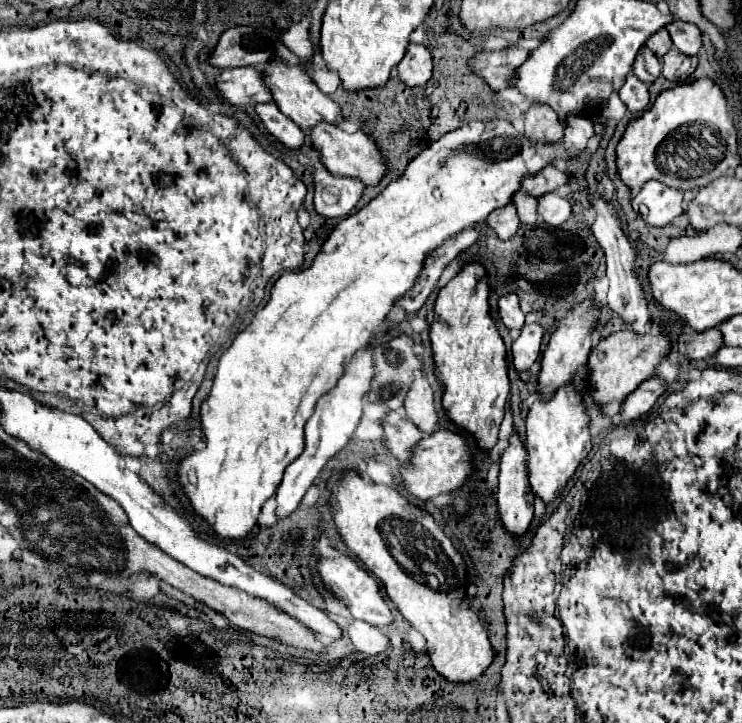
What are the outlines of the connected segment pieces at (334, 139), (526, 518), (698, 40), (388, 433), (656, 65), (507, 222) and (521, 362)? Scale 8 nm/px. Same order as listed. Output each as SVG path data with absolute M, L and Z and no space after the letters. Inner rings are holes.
M318 124L316 128L310 130L310 138L312 138L312 146L316 150L322 152L322 160L324 166L338 176L352 176L352 178L360 178L366 186L378 186L380 180L386 176L388 168L386 168L386 158L380 154L380 148L376 144L376 138L364 134L362 130L348 134L344 130L340 130L338 126L332 124Z
M514 432L510 436L510 444L504 450L502 458L500 458L500 484L498 484L498 510L500 510L500 518L504 522L504 528L516 536L522 536L530 530L530 522L534 518L534 494L532 488L528 484L528 472L526 472L526 448L522 438L518 436L518 432Z
M676 20L676 22L668 24L666 30L670 32L670 38L672 38L674 46L680 52L684 52L688 56L696 56L698 54L700 46L702 46L702 32L694 24Z
M390 412L384 422L384 444L388 450L400 460L400 464L410 464L412 450L422 440L422 432L416 428L416 424L402 420L396 412Z
M644 46L644 48L638 52L638 58L636 58L636 62L634 62L632 72L634 72L634 76L640 78L642 82L652 84L652 82L660 76L662 64L660 64L660 60Z
M508 204L504 208L498 208L494 210L490 216L488 216L488 226L494 228L494 232L498 234L498 237L506 241L510 239L518 230L520 230L520 218L516 214L516 206L514 204Z
M526 324L522 328L520 338L512 344L512 356L514 356L514 366L518 372L530 370L530 366L538 360L540 356L540 346L542 346L542 336L544 328L540 324Z

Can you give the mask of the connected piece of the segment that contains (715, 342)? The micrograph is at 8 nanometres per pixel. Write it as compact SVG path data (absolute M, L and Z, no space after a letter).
M710 328L710 330L704 330L704 332L698 332L698 334L684 334L680 340L678 340L678 350L680 354L692 358L692 360L702 360L702 358L710 358L714 356L720 346L724 344L720 332L720 328Z

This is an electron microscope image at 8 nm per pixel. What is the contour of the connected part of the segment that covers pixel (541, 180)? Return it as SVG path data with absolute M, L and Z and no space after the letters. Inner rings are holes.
M548 166L544 170L540 170L536 176L530 176L522 182L522 190L540 198L548 192L554 192L558 186L562 184L568 184L570 182L570 176L564 172L564 170L558 170L554 166Z

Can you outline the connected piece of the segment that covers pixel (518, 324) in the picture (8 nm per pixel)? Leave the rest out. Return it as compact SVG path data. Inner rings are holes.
M516 294L502 296L500 302L498 302L498 306L500 306L500 318L502 318L502 322L504 322L506 328L520 330L524 326L524 312L520 310Z

